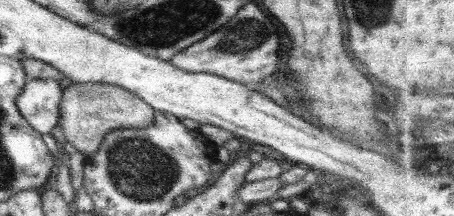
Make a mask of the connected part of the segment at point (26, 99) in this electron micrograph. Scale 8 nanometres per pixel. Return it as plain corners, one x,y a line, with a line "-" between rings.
27,77
22,93
16,99
18,110
36,131
51,133
58,125
63,90
58,79

